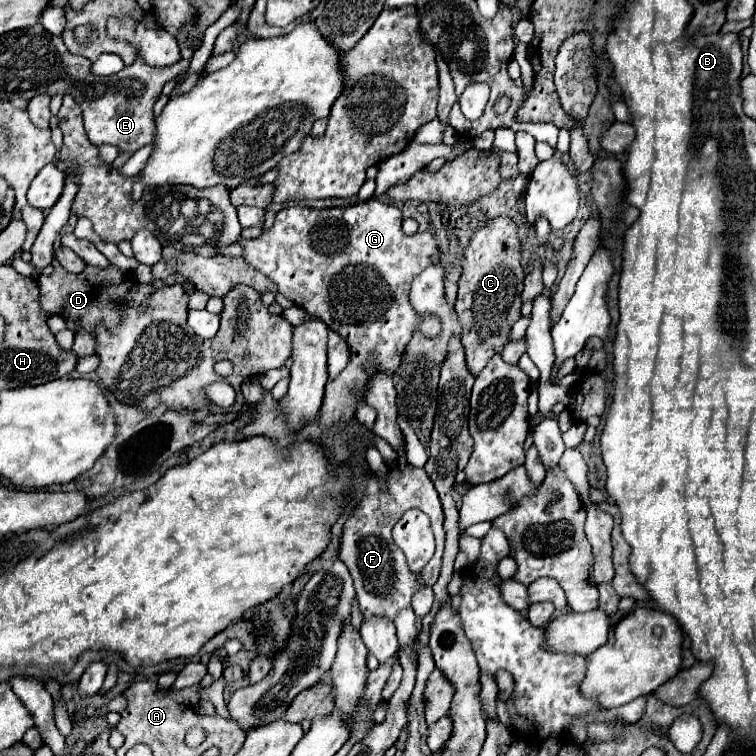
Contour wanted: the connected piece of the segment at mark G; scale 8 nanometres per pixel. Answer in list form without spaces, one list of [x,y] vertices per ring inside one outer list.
[[[379,196],[343,208],[317,210],[305,206],[289,206],[277,214],[275,224],[269,230],[263,230],[261,236],[253,240],[239,240],[239,244],[245,248],[245,260],[253,268],[263,272],[295,306],[323,320],[329,330],[339,332],[339,336],[343,336],[343,340],[347,340],[347,346],[351,348],[351,360],[347,368],[325,386],[325,398],[319,412],[319,424],[325,432],[335,424],[343,424],[345,428],[347,422],[355,416],[355,410],[359,406],[357,396],[365,396],[367,380],[371,380],[371,372],[367,368],[367,364],[371,364],[369,360],[377,360],[375,364],[379,364],[379,372],[393,376],[401,362],[401,354],[415,330],[419,330],[427,338],[435,338],[441,332],[441,322],[437,316],[421,318],[409,304],[411,280],[427,266],[439,264],[441,252],[433,234],[429,232],[405,236],[401,230],[401,216],[403,214],[397,206],[385,202]]]

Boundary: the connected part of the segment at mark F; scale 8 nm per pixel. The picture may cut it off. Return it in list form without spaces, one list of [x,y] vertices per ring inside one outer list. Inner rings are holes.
[[[411,464],[389,468],[383,490],[381,490],[379,478],[375,474],[369,476],[369,480],[365,484],[365,494],[363,494],[359,506],[355,508],[355,512],[347,518],[347,522],[343,526],[341,550],[339,550],[339,560],[343,560],[347,564],[351,576],[353,576],[363,618],[385,616],[385,618],[393,620],[401,608],[411,606],[411,596],[417,588],[417,576],[411,574],[405,554],[395,546],[395,542],[391,538],[393,526],[399,522],[399,518],[409,508],[419,508],[431,518],[431,528],[433,528],[435,542],[437,542],[435,556],[423,568],[421,578],[425,580],[427,586],[433,586],[439,578],[443,542],[445,542],[443,510],[441,510],[441,502],[435,492],[435,486],[433,486],[431,478],[427,476],[427,472],[423,468],[415,468]]]

